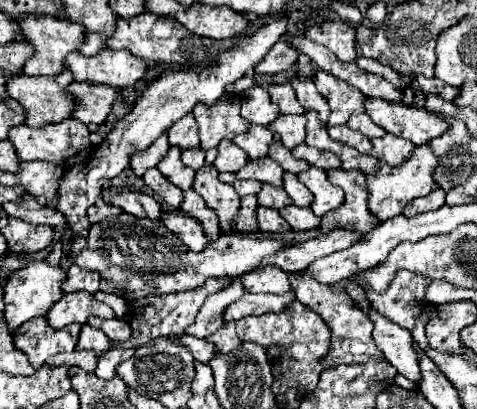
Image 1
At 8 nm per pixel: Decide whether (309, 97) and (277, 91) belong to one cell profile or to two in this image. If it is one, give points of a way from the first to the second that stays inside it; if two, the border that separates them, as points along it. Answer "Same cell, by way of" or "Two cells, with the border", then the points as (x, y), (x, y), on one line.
Two cells, with the border (290, 82), (291, 86), (294, 88), (294, 91), (296, 92), (299, 104), (301, 104), (301, 106), (306, 111)

